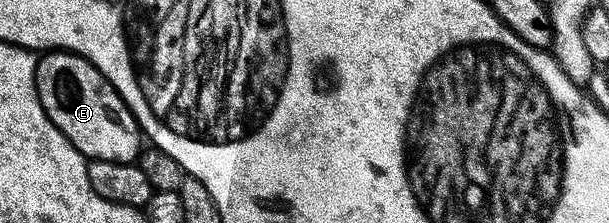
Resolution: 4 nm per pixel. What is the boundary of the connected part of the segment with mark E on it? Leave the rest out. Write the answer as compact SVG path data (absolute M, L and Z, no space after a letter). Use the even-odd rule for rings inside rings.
M64 51L39 58L36 85L50 120L90 161L134 163L144 150L144 136L120 93L86 59ZM143 143L143 144L142 144Z

